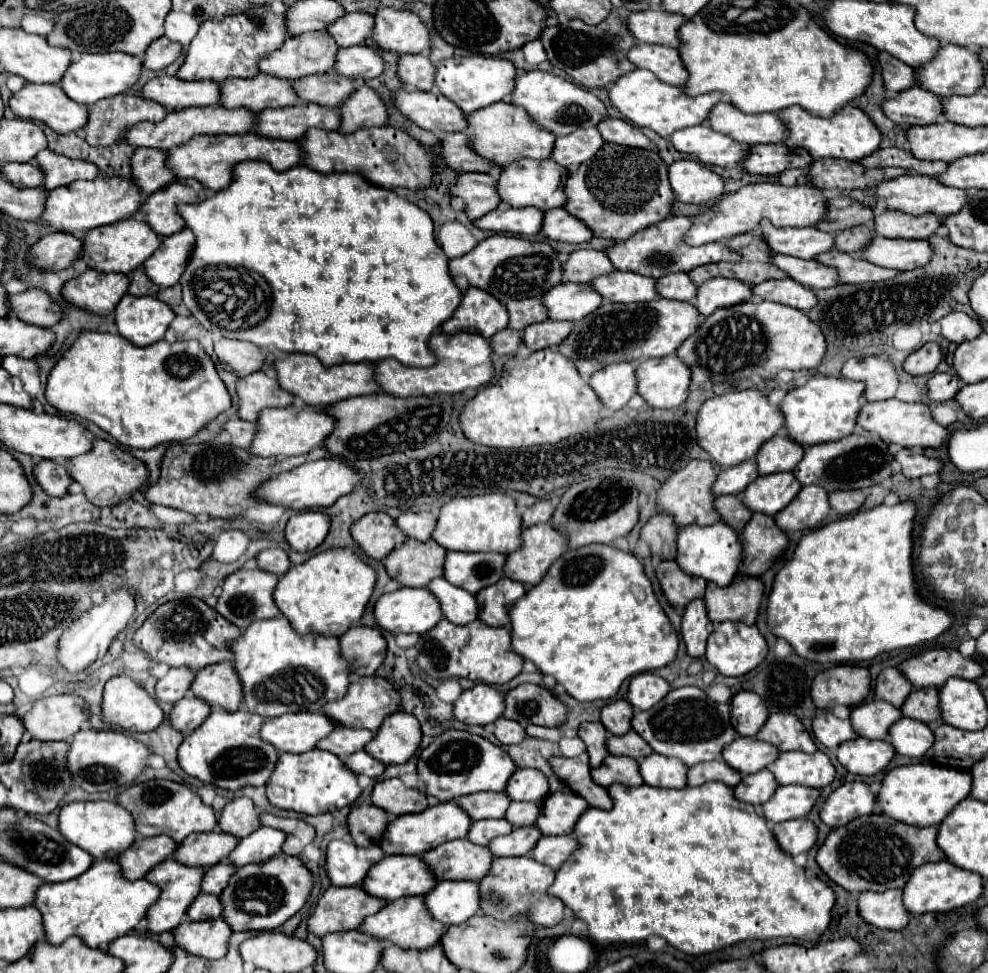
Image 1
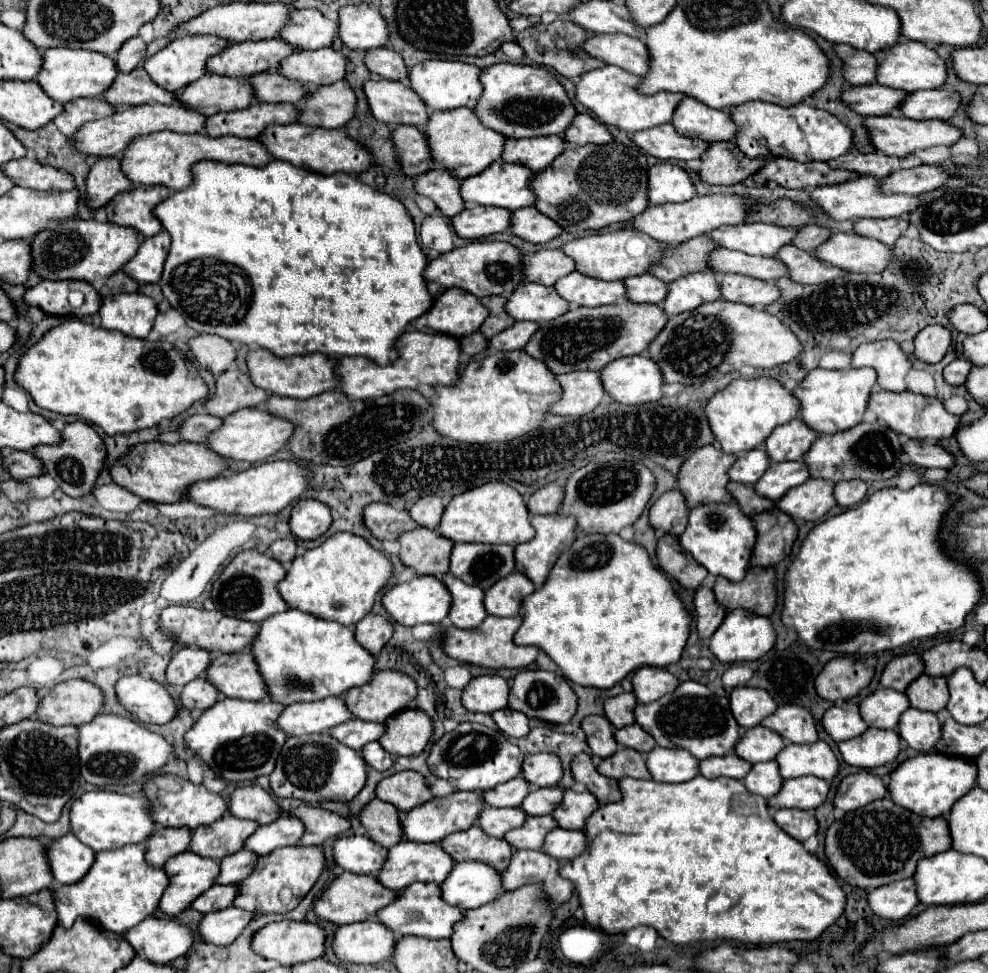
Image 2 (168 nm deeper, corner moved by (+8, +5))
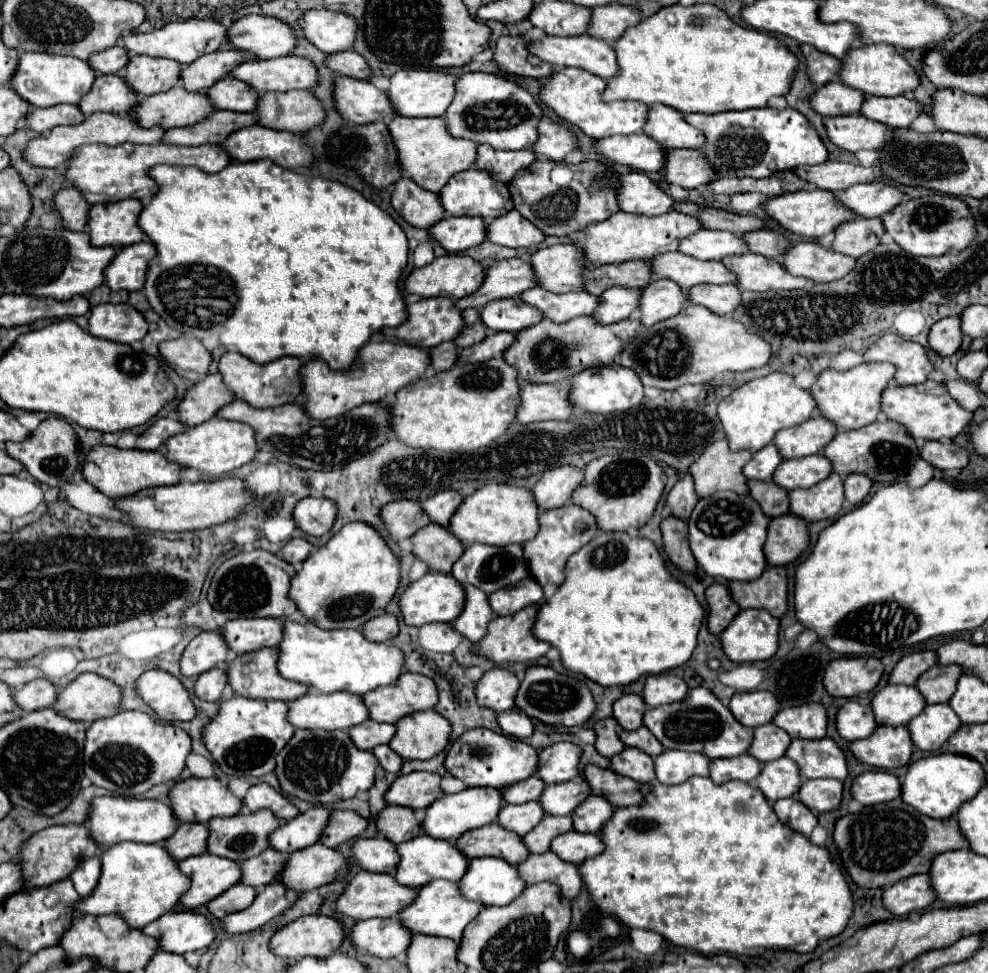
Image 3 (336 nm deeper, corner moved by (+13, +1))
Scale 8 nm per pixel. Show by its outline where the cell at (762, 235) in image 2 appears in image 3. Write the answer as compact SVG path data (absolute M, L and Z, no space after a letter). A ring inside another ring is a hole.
M698 230L680 242L678 252L686 256L696 256L698 260L720 260L730 254L744 254L748 246L744 240L732 232L718 230Z

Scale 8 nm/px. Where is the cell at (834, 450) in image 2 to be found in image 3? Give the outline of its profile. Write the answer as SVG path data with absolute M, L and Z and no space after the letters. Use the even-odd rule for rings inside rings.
M894 420L874 422L858 430L838 432L834 440L824 448L824 456L832 460L836 474L860 472L876 482L896 482L908 474L916 460L920 460L920 450L916 440L906 432L906 428Z

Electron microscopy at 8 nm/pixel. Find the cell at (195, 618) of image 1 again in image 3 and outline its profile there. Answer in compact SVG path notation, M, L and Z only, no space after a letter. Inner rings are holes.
M242 618L230 620L222 634L236 652L254 652L266 646L278 646L284 630L284 618Z

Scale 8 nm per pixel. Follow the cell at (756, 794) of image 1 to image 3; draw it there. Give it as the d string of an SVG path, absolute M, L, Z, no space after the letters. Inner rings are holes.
M782 756L762 766L762 772L756 778L756 784L768 800L794 796L802 784L800 768L796 768L794 760L788 760L788 756Z

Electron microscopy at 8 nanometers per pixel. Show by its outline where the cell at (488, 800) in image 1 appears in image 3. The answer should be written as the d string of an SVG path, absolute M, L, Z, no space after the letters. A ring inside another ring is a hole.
M530 776L528 780L522 780L520 784L512 784L502 790L504 802L508 804L524 804L530 800L538 800L544 790L544 782L538 780L538 776Z

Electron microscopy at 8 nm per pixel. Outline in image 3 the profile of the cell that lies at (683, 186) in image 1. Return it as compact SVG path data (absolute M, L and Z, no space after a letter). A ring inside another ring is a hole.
M630 172L620 178L618 204L620 210L628 214L644 214L644 216L660 216L670 212L672 198L658 188L646 174Z

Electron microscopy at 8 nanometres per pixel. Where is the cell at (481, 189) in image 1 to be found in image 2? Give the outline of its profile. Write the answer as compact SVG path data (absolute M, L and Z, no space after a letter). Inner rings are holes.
M445 168L423 174L415 182L415 190L417 194L435 200L435 204L447 218L453 218L455 214L465 210L465 200L461 200L461 180L457 180L457 176L453 176Z

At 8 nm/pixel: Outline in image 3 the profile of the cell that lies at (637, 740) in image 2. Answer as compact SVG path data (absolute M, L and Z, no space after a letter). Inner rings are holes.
M642 726L642 728L634 730L634 732L622 730L622 732L620 732L620 740L622 740L626 746L634 746L634 748L650 754L652 758L656 758L656 756L662 754L662 750L664 750L664 746L656 740L656 736L652 736L652 732L650 732L646 726Z

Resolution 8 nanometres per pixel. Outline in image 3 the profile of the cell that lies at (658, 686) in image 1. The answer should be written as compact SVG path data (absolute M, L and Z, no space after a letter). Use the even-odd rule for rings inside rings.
M666 672L658 676L648 676L642 698L648 706L654 708L684 700L686 694L688 694L688 684L680 676Z

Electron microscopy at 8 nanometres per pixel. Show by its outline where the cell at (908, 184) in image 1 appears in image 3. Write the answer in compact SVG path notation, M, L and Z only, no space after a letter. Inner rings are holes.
M798 190L794 194L782 194L782 196L774 196L774 198L768 198L764 204L764 212L776 220L780 224L782 230L786 232L792 232L792 234L798 234L798 236L804 236L804 238L820 238L828 232L832 232L838 224L846 222L846 220L852 220L856 218L852 212L848 212L844 206L840 208L840 204L836 202L834 194L832 192L824 192L824 190Z

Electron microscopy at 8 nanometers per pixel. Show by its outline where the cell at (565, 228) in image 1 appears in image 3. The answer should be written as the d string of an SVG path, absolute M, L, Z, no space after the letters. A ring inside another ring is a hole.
M510 210L498 220L488 222L486 240L508 248L520 248L520 246L538 246L544 240L544 234L532 222L524 220L520 212Z

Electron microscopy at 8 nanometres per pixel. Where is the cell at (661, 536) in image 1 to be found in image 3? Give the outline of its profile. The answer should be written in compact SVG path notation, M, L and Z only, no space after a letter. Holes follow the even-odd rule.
M686 474L684 478L680 478L668 494L668 506L672 508L672 516L682 518L682 520L688 520L688 516L692 514L692 508L696 506L698 500L700 498L696 496L692 474Z

